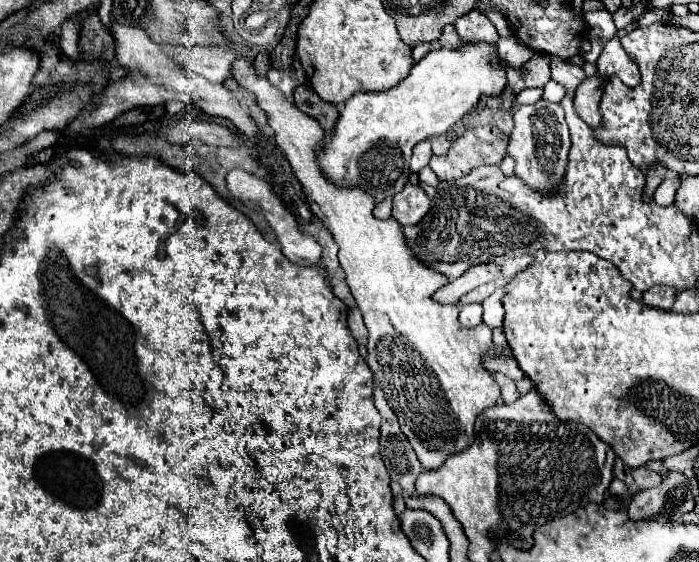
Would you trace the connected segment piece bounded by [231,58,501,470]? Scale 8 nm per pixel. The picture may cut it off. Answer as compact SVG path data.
M247 58L235 60L231 76L239 82L239 86L243 86L255 96L257 106L267 114L269 126L275 130L275 142L287 156L293 174L301 182L311 212L325 224L327 230L331 230L335 242L339 244L339 262L345 272L345 280L355 296L355 302L363 314L369 332L367 364L373 370L375 380L381 384L387 404L395 412L401 430L415 448L415 454L423 464L423 468L425 470L439 468L447 460L447 456L471 446L475 418L487 406L495 406L501 396L497 382L481 366L481 354L485 354L491 348L491 328L485 326L483 322L477 324L475 328L465 328L459 324L457 306L439 304L433 300L435 290L445 286L449 278L437 274L437 270L431 270L429 266L423 266L415 258L415 254L411 254L403 238L403 226L395 218L379 220L373 216L375 208L373 196L369 196L361 186L335 186L331 180L323 176L317 164L317 150L323 148L325 132L319 126L319 122L315 122L315 118L295 108L293 102L283 96L281 90L271 86L267 76L259 76L255 72L253 62L247 62Z

